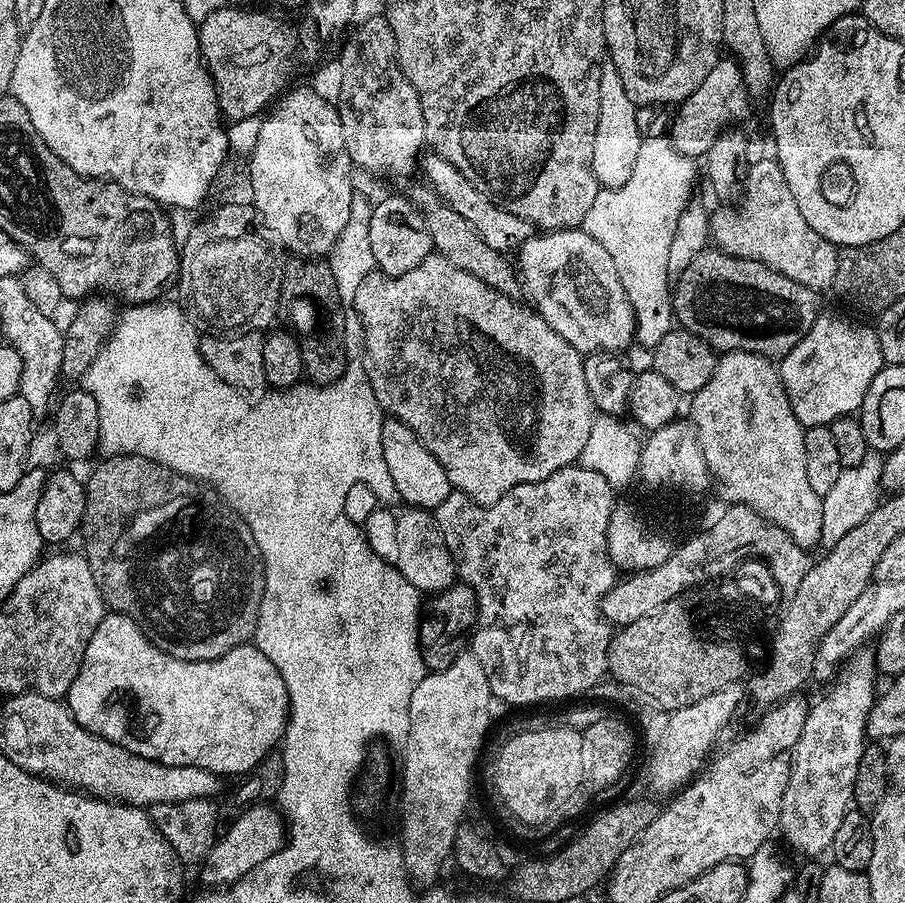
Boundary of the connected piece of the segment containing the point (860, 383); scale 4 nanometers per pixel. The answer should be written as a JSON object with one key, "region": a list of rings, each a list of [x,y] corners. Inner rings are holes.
{"region":[[[827,312],[820,313],[798,346],[778,366],[780,381],[794,416],[805,428],[825,427],[838,417],[857,413],[870,382],[884,367],[875,329]]]}

